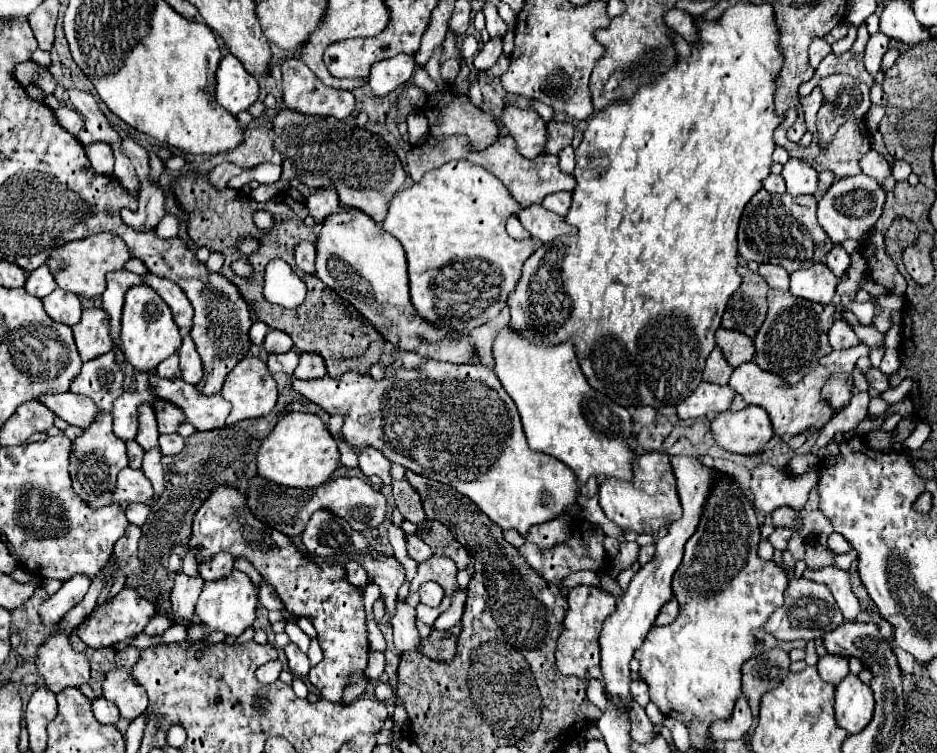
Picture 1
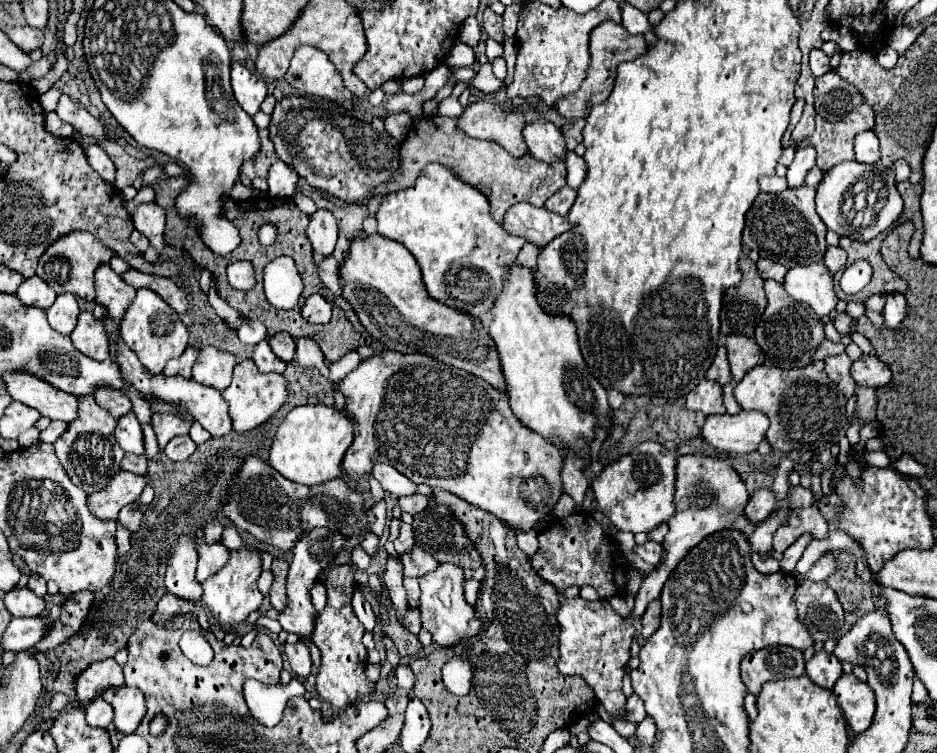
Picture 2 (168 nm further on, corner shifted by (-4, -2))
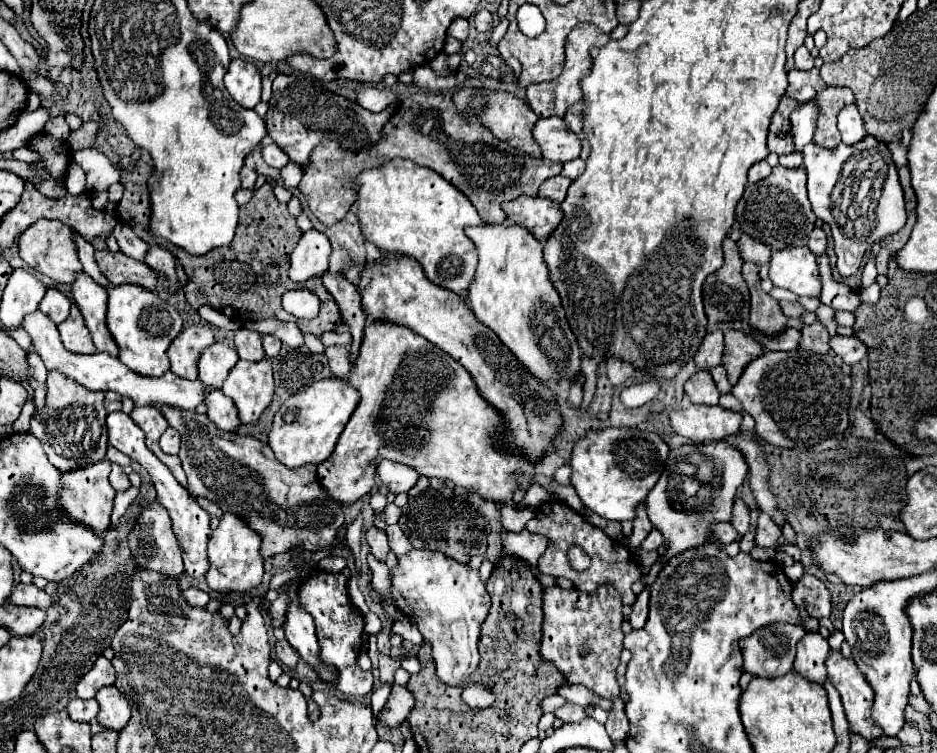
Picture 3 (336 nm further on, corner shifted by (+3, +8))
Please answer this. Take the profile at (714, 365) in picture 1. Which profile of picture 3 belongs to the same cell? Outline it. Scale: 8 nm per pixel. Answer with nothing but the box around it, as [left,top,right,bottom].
[695,329,723,371]

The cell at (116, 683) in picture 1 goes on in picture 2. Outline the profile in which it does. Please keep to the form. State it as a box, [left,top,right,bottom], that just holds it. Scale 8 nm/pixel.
[102,687,146,735]

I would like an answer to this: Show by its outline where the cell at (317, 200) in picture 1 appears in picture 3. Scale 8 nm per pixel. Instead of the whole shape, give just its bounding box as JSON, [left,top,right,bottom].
[289,229,331,283]

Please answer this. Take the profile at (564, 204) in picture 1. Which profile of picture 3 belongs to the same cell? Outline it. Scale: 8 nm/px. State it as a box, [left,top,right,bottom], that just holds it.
[539,175,571,201]

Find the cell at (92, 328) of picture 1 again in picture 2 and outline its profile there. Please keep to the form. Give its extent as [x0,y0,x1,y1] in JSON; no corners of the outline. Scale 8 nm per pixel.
[70,311,108,361]

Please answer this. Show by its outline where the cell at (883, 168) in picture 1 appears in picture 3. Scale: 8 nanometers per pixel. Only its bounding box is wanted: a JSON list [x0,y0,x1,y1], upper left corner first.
[837,105,867,145]

